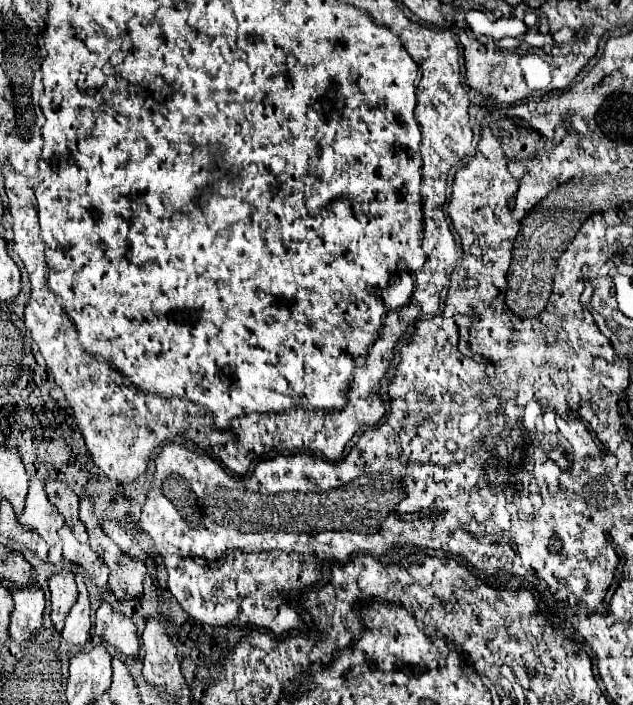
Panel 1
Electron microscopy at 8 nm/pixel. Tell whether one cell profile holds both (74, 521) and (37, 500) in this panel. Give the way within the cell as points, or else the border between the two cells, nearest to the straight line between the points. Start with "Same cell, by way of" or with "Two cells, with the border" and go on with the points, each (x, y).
Two cells, with the border (45, 481), (48, 500), (61, 513), (65, 523)

